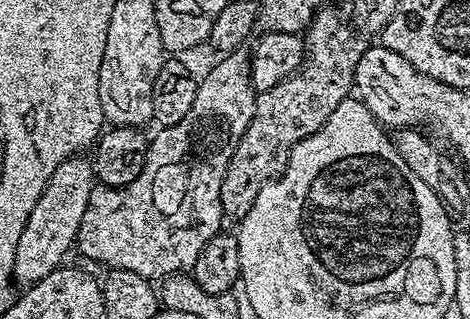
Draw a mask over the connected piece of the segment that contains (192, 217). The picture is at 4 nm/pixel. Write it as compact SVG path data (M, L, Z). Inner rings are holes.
M238 51L222 56L221 62L205 78L200 78L195 91L195 103L191 103L191 111L187 111L186 117L174 125L158 128L158 133L152 134L143 171L139 171L137 178L118 189L102 184L93 188L91 199L87 199L87 211L83 211L83 223L79 223L76 252L81 252L87 260L98 261L109 269L135 271L135 275L150 279L164 279L172 273L192 270L207 239L222 232L223 175L255 111L257 93L249 79L246 54L243 54Z

